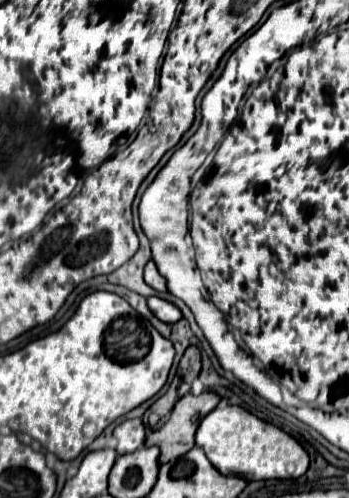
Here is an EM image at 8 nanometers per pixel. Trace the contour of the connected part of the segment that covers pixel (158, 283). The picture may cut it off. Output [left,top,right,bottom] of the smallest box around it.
[145,261,167,293]

